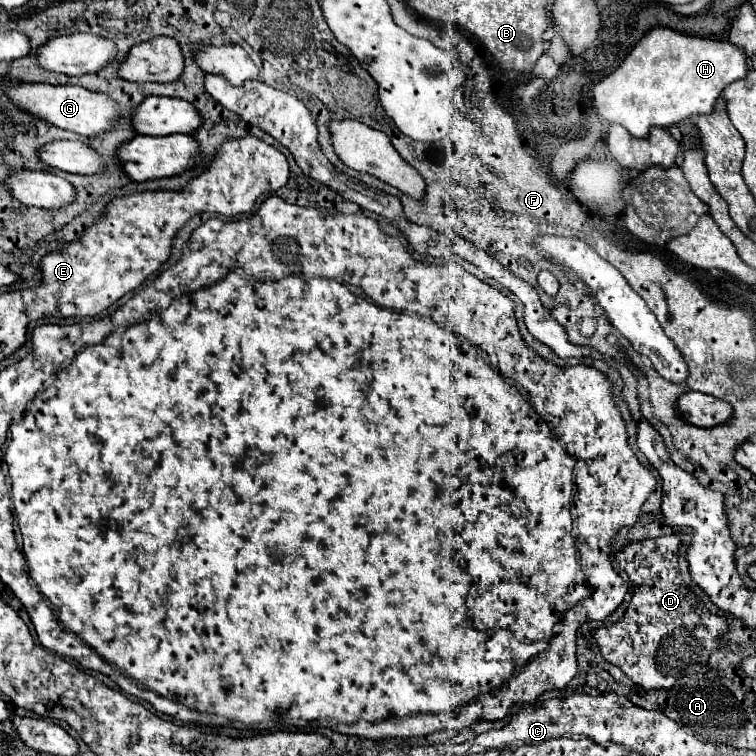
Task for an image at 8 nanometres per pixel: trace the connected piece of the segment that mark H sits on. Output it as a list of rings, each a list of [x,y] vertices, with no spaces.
[[[654,27],[634,45],[614,73],[594,85],[592,97],[604,121],[626,127],[634,137],[648,137],[650,127],[670,127],[690,115],[712,113],[722,89],[746,75],[744,49],[726,41]]]

